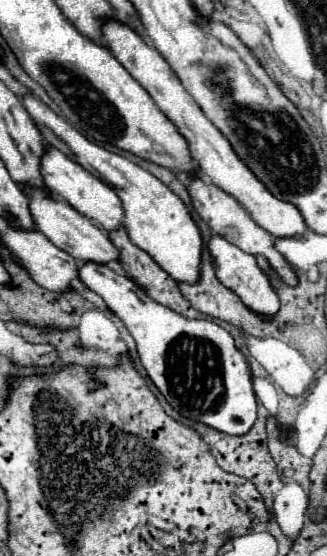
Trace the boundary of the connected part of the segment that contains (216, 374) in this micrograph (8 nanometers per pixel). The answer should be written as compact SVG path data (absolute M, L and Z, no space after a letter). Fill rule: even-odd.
M84 263L80 267L80 281L88 285L88 289L98 293L106 301L108 309L118 315L120 321L126 325L138 345L138 355L144 369L148 371L160 393L166 397L166 401L180 415L214 427L216 431L222 431L226 435L244 435L246 431L250 431L250 427L256 423L256 395L252 389L252 371L246 357L236 347L232 335L226 329L208 319L186 319L174 313L172 309L152 301L138 285L112 271L108 265Z

